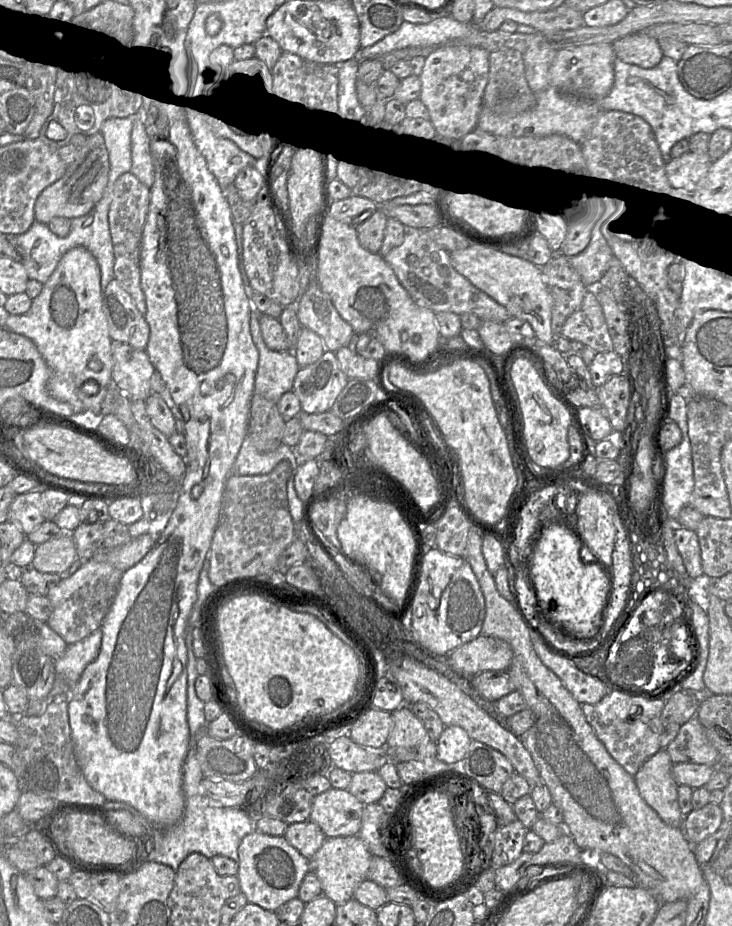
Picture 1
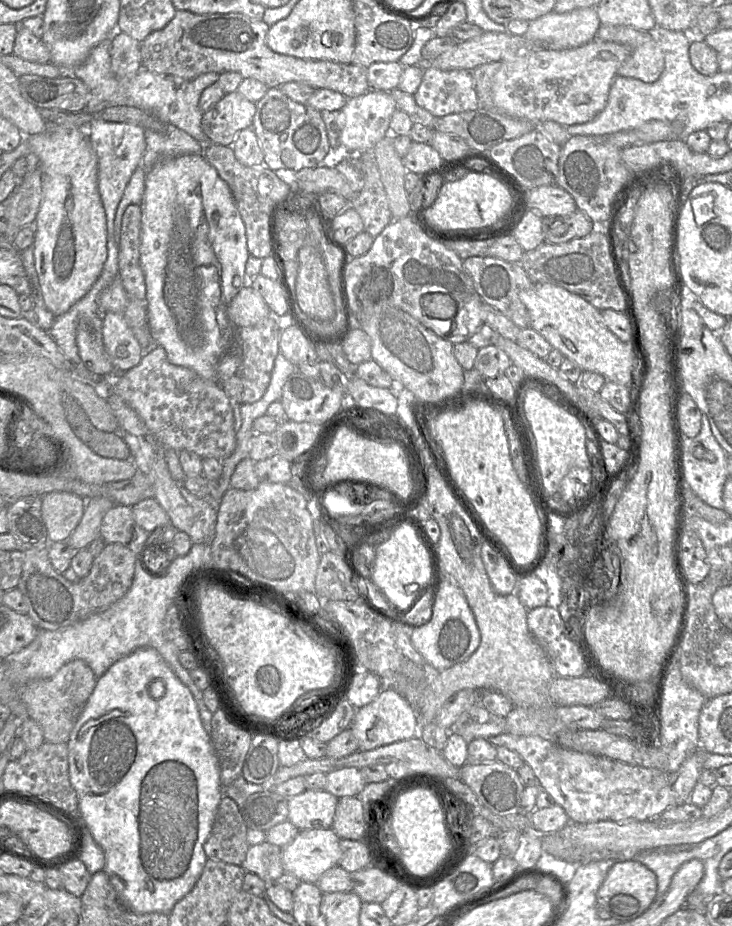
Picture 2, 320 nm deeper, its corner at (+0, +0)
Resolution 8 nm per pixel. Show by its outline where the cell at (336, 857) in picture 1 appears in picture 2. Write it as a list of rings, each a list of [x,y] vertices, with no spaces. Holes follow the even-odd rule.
[[[330,829],[301,830],[296,838],[282,848],[284,872],[301,884],[316,884],[329,869],[339,865],[340,838]]]

